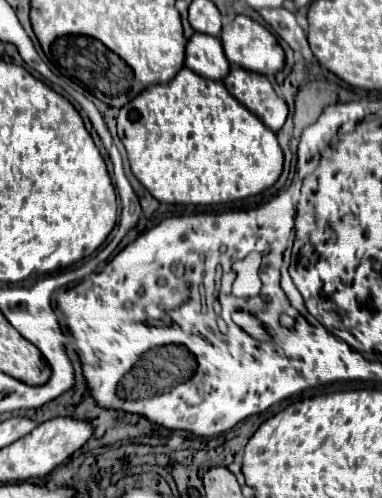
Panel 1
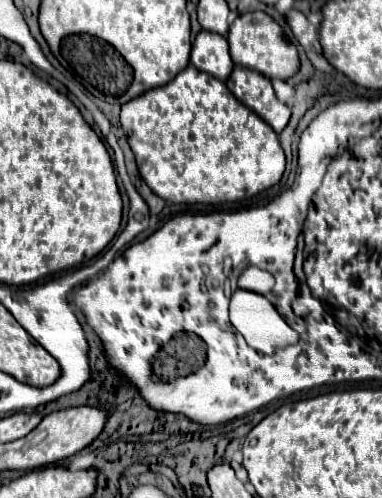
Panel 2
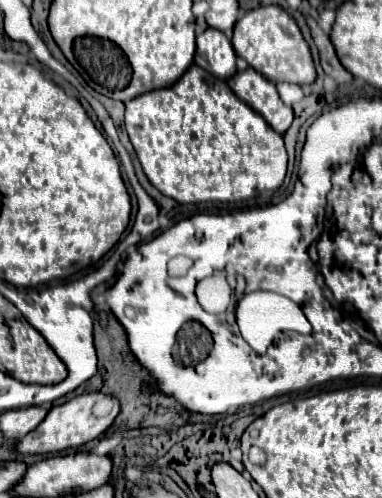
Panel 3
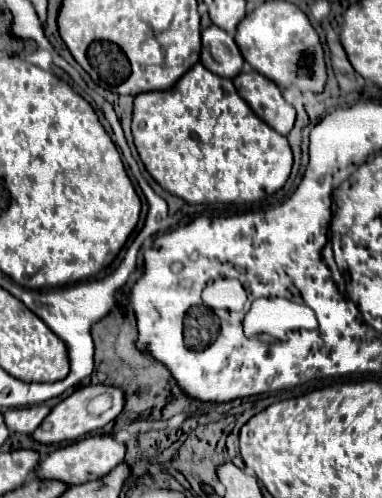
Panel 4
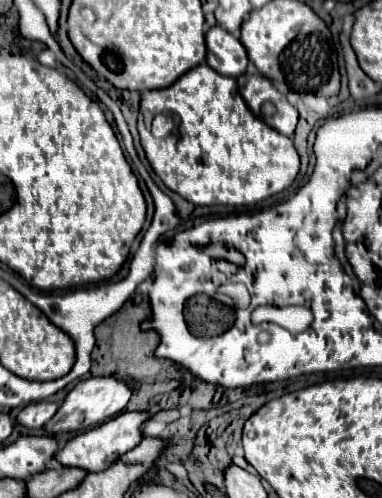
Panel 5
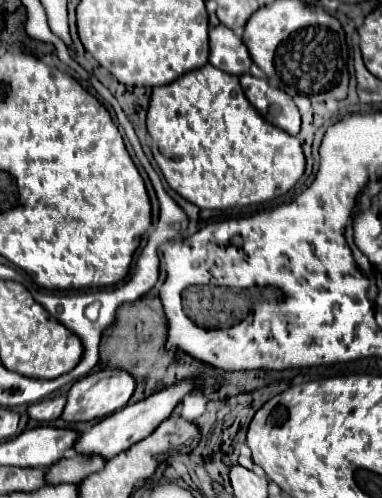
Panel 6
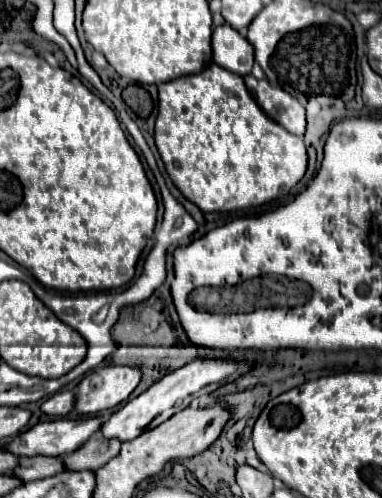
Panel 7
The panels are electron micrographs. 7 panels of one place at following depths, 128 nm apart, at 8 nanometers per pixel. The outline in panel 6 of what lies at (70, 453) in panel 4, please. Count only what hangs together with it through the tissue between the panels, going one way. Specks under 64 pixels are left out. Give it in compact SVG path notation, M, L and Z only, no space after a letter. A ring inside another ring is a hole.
M180 380L180 382L176 382L176 384L172 384L172 386L164 388L164 390L160 390L156 394L148 396L146 400L130 404L130 406L126 406L126 408L122 408L122 410L118 410L118 412L114 412L114 414L110 414L110 416L106 416L102 420L98 420L90 430L86 430L86 432L80 434L78 442L74 444L74 450L78 454L84 454L84 456L86 454L96 454L96 456L102 456L104 460L114 458L116 454L120 454L120 452L128 450L130 446L134 446L136 442L144 440L160 422L164 422L174 412L176 404L194 386L196 386L196 380Z

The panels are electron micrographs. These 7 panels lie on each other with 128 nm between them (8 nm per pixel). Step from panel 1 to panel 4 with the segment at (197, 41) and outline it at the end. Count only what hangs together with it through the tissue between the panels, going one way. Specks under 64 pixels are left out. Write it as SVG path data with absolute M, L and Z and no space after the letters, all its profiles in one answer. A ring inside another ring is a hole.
M210 26L202 32L200 64L222 78L234 78L240 74L244 58L232 36L216 26Z

